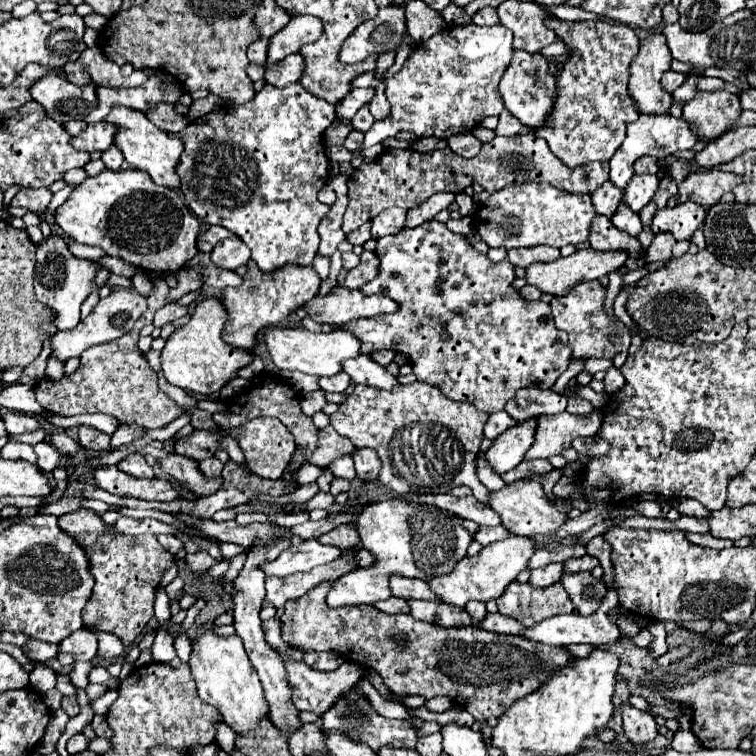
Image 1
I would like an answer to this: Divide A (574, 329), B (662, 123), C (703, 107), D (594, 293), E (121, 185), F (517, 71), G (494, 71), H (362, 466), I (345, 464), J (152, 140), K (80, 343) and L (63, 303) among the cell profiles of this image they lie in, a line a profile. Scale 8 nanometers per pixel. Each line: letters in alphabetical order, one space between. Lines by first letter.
A D
B
C
E
F
G
H
I
J
K
L

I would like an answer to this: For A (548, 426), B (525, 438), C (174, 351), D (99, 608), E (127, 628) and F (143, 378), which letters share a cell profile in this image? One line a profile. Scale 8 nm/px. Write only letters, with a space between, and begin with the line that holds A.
A
B
C
D E
F

